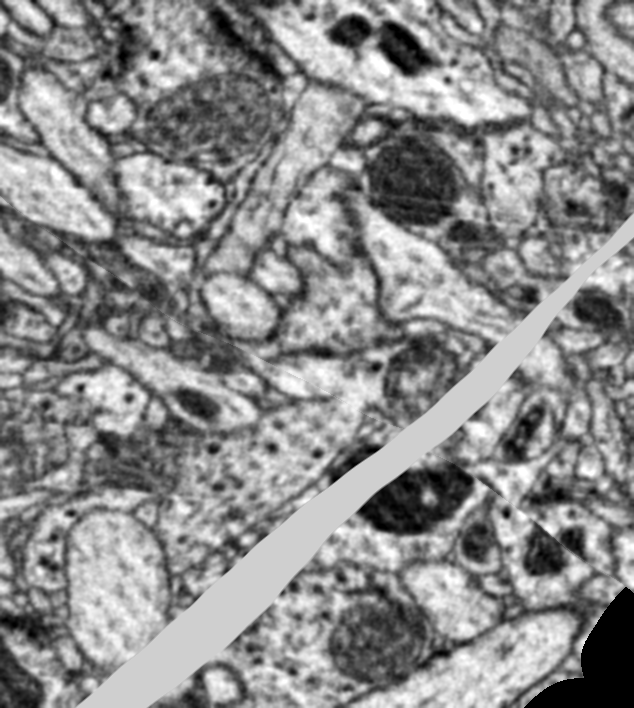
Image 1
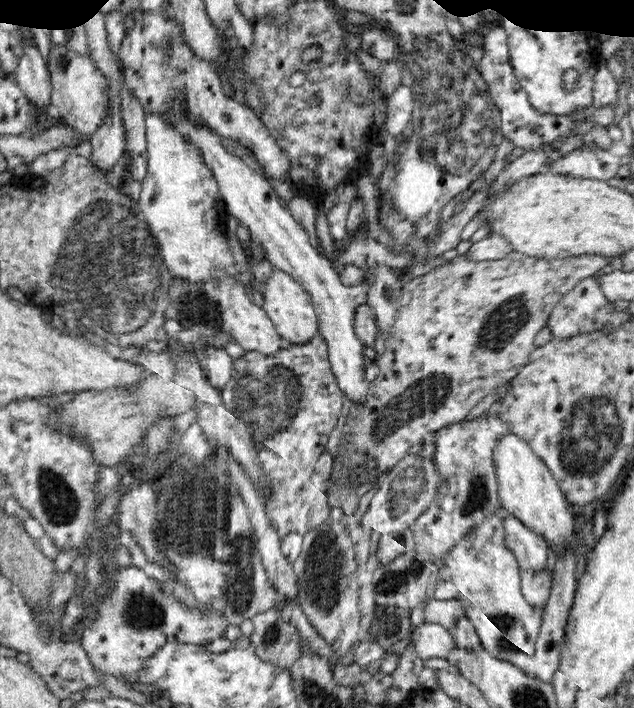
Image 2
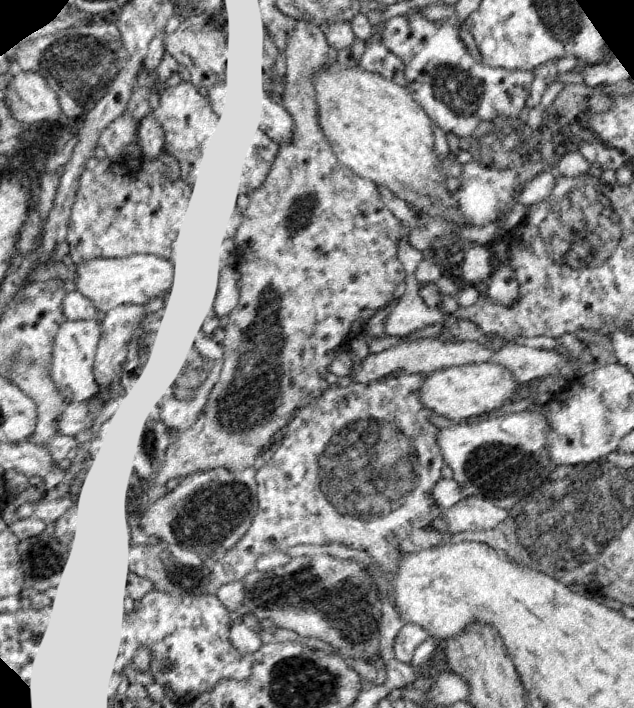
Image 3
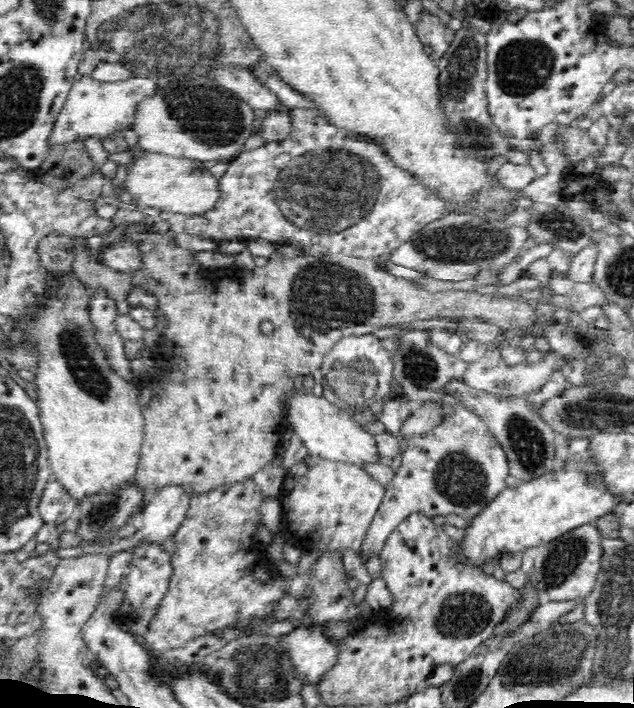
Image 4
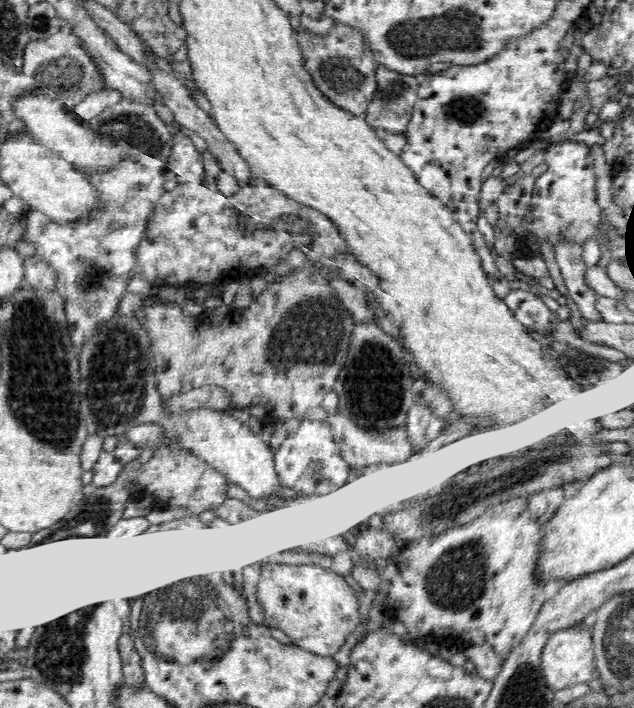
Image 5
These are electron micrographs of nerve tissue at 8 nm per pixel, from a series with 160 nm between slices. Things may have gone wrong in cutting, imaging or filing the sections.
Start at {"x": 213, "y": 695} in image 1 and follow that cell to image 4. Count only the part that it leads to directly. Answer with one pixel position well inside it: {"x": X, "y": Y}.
{"x": 163, "y": 513}

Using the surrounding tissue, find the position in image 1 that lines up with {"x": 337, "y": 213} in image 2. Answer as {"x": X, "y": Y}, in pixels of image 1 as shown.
{"x": 97, "y": 329}

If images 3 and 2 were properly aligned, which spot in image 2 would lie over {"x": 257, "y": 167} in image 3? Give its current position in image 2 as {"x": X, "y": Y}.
{"x": 560, "y": 313}

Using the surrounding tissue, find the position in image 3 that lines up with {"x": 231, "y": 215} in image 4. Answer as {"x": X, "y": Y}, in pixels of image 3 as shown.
{"x": 427, "y": 390}

